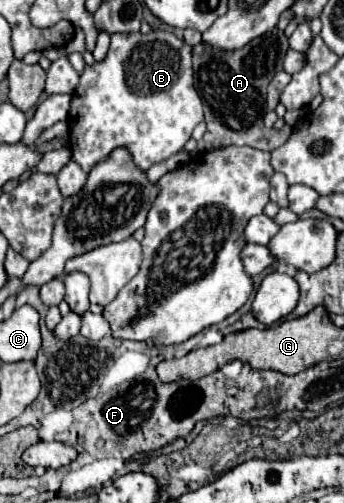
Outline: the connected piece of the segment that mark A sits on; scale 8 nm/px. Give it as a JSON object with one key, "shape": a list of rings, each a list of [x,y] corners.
{"shape":[[[273,29],[235,51],[223,51],[203,41],[193,47],[195,89],[203,99],[207,123],[207,131],[197,143],[201,153],[229,145],[249,145],[259,151],[273,151],[289,139],[293,131],[291,127],[285,125],[283,129],[267,129],[263,125],[267,85],[279,71],[283,71],[287,51],[289,37],[281,29]]]}

